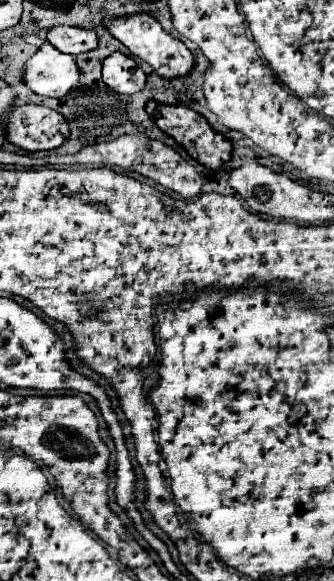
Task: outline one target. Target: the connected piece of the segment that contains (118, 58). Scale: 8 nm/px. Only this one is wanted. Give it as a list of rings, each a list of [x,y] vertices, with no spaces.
[[[118,51],[104,59],[102,75],[104,75],[104,83],[110,89],[114,89],[116,93],[126,93],[126,95],[138,93],[146,83],[146,75],[136,65],[136,61]]]

